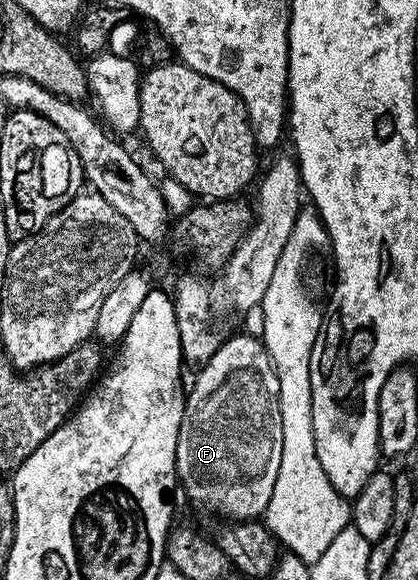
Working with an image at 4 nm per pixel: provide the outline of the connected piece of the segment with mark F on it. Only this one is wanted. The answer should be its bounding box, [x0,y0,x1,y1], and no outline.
[176,335,284,521]

